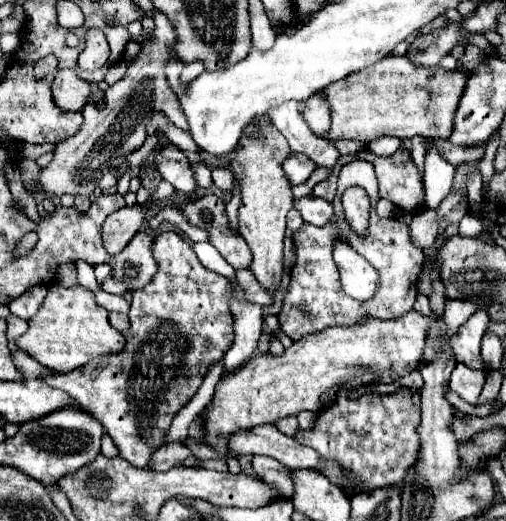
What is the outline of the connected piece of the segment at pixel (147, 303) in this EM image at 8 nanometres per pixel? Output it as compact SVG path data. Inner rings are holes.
M172 231L156 235L154 259L158 263L154 281L138 291L132 291L132 307L128 313L130 329L124 337L124 349L116 355L92 359L92 363L86 363L82 369L56 377L46 377L46 383L50 383L50 387L66 391L80 403L82 409L90 411L90 415L94 415L106 427L106 433L120 449L120 457L140 469L146 469L150 455L162 445L174 415L198 391L208 367L224 355L234 339L232 315L228 309L228 299L232 295L230 283L222 275L216 275L202 267L192 247Z

